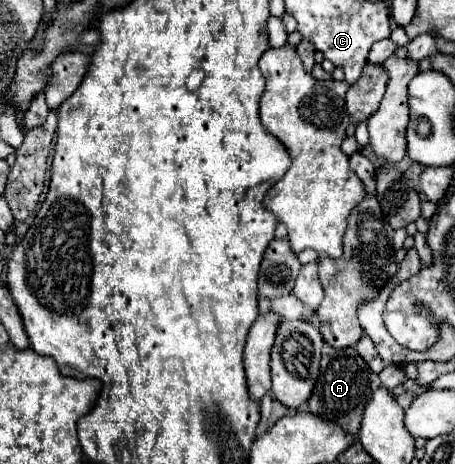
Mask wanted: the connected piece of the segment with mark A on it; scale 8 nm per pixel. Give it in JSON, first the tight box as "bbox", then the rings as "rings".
{"bbox":[307,343,381,435],"rings":[[[329,343],[323,345],[323,353],[321,353],[321,369],[319,369],[319,379],[313,387],[313,393],[307,401],[309,411],[325,421],[337,423],[341,425],[347,433],[357,435],[359,427],[361,427],[361,417],[363,417],[363,409],[365,403],[371,401],[373,391],[377,391],[381,385],[377,373],[373,373],[367,363],[361,359],[361,355],[353,349],[335,349]]]}

